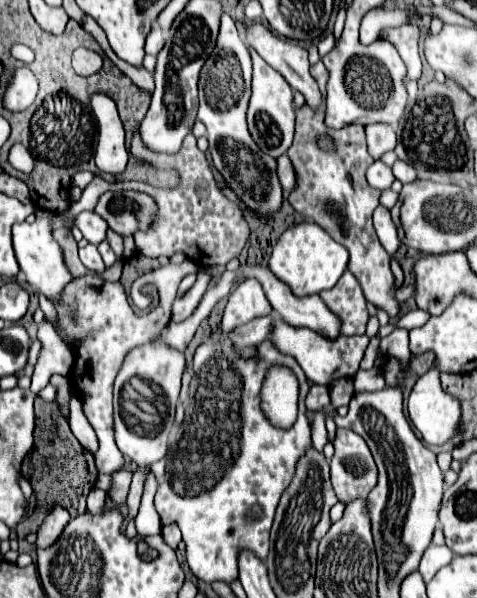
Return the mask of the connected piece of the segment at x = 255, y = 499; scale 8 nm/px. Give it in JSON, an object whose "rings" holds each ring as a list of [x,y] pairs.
{"rings":[[[247,278],[229,294],[229,302],[223,314],[223,322],[217,334],[209,336],[195,352],[193,360],[193,380],[189,398],[185,404],[185,420],[175,436],[175,440],[169,446],[167,452],[167,472],[165,480],[159,484],[159,490],[155,494],[155,510],[161,518],[161,526],[177,524],[183,542],[187,546],[187,562],[193,570],[193,574],[203,582],[233,582],[237,578],[237,554],[241,548],[253,550],[259,558],[267,556],[269,550],[269,530],[273,522],[275,508],[279,504],[279,496],[289,486],[291,476],[295,472],[295,464],[299,456],[305,454],[305,450],[311,446],[311,428],[305,418],[305,404],[299,402],[297,422],[291,430],[279,430],[275,428],[261,410],[261,388],[265,374],[271,366],[283,364],[287,366],[299,380],[301,396],[309,392],[309,382],[299,364],[291,358],[281,354],[277,348],[273,348],[269,342],[261,344],[257,350],[257,356],[251,360],[241,360],[235,352],[231,342],[227,340],[227,330],[241,326],[257,316],[271,314],[273,308],[265,298],[265,292],[261,284],[255,278]]]}

